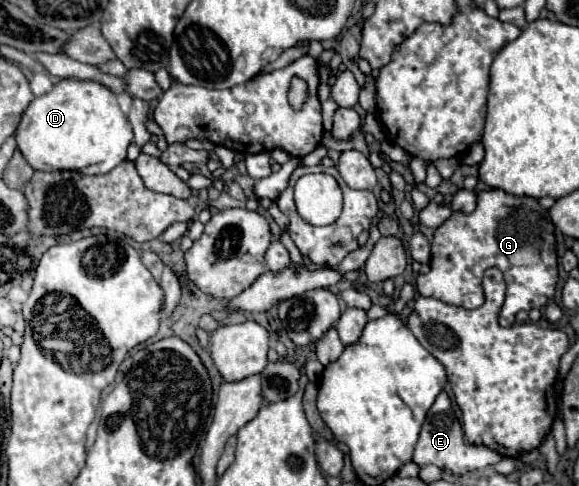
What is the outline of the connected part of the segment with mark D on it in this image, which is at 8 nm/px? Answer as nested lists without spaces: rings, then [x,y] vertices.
[[[74,78],[60,80],[48,94],[34,98],[24,110],[16,130],[18,150],[34,170],[42,172],[48,172],[50,166],[52,170],[106,174],[116,164],[124,162],[130,142],[132,130],[116,96],[100,82]]]

